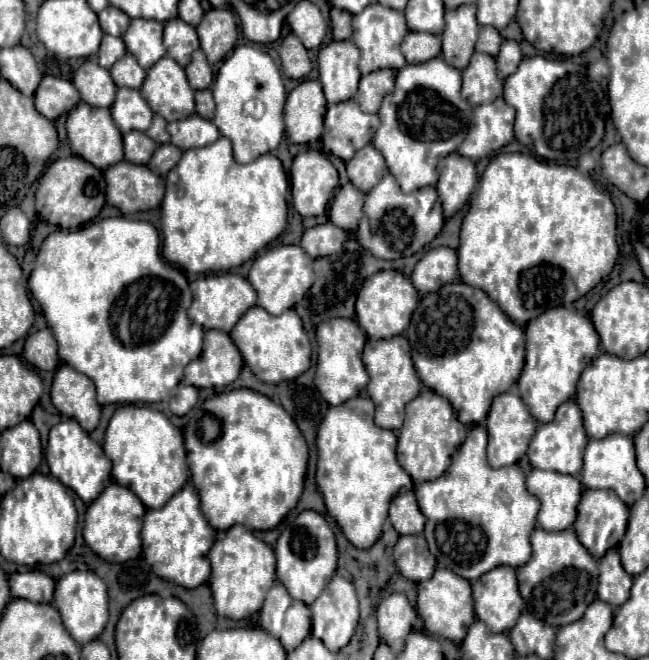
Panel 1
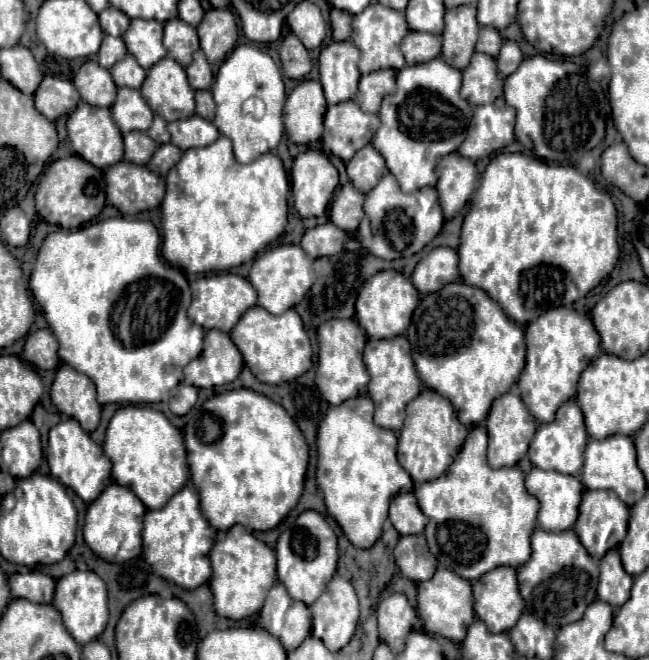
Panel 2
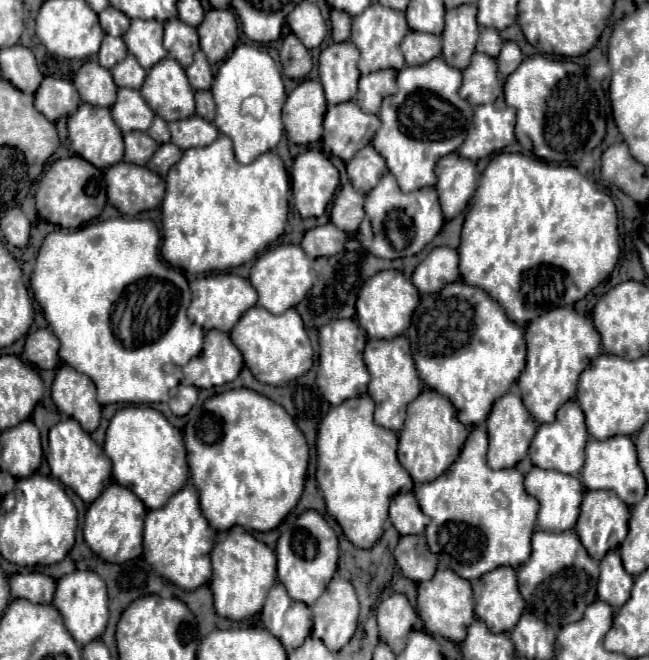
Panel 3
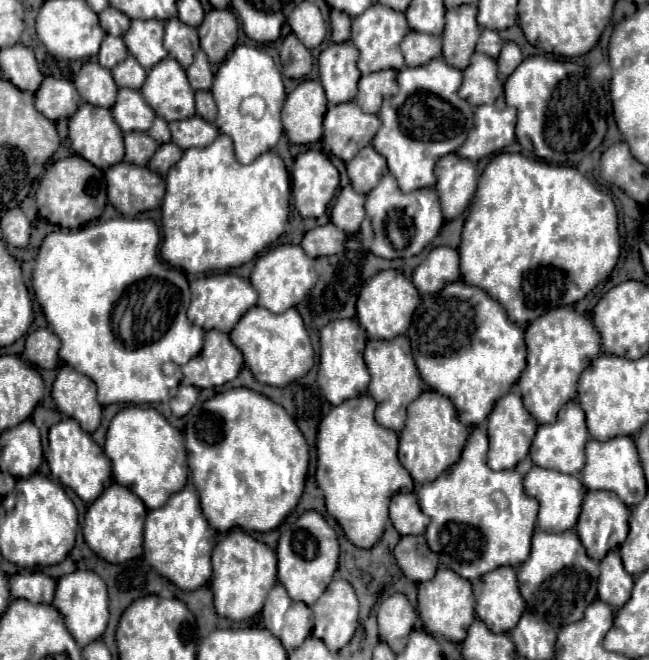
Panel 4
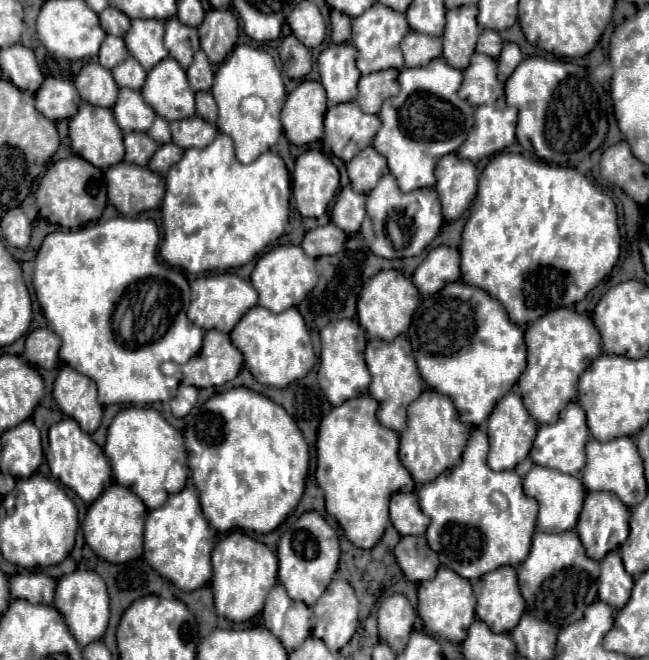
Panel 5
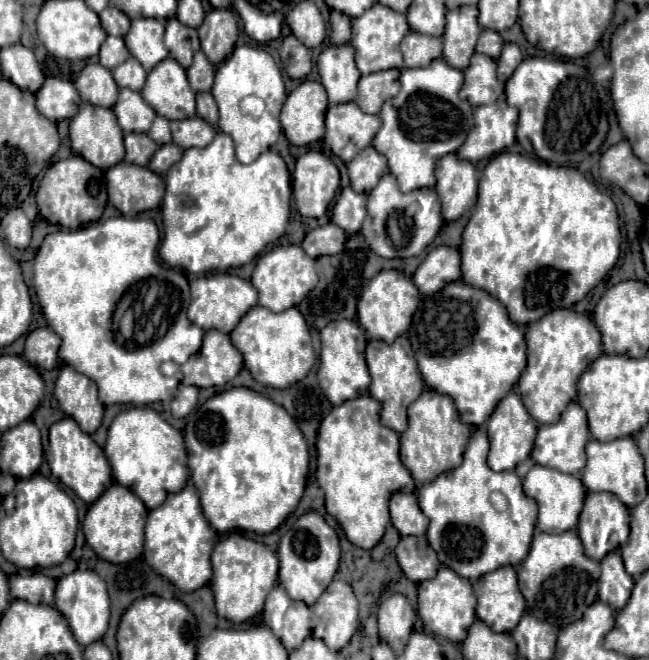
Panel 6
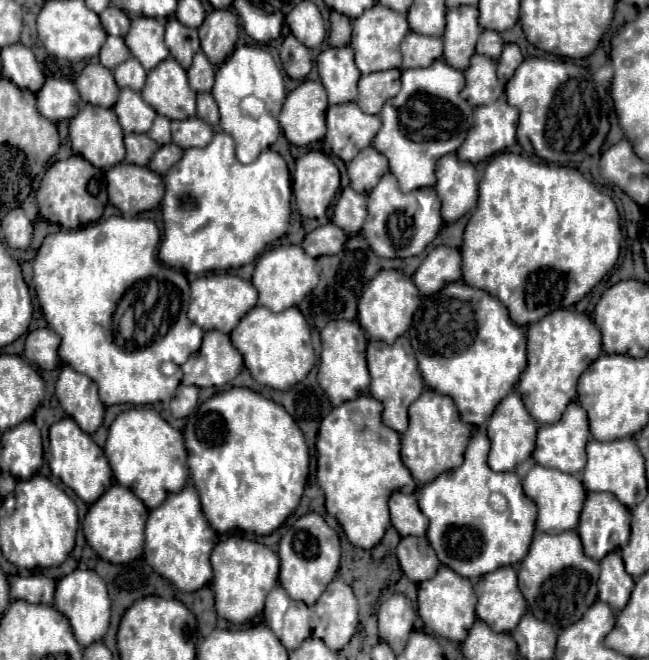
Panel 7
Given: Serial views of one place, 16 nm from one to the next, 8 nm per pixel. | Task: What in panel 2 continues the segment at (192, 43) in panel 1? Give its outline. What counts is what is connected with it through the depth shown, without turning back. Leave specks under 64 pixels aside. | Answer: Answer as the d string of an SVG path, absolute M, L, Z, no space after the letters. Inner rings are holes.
M180 18L164 22L164 46L168 56L186 68L192 62L192 54L198 50L196 28L184 24Z

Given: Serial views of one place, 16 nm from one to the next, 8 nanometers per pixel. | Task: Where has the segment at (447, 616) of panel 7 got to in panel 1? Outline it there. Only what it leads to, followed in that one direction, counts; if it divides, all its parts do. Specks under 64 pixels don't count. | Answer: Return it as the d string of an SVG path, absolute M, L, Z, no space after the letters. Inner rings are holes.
M436 570L430 580L418 582L418 614L424 620L424 630L434 636L448 638L452 642L464 640L464 632L468 630L468 624L474 620L474 606L472 606L472 590L470 582L456 576L448 570Z

